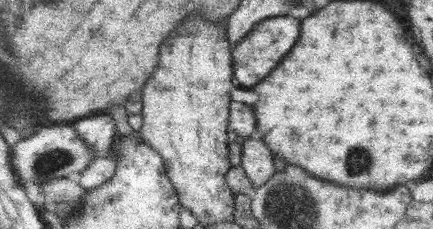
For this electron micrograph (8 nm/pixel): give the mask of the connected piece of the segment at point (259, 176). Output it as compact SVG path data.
M246 138L242 143L241 167L245 170L247 177L252 181L253 187L259 189L263 183L276 172L273 162L274 153L271 148L257 139Z

